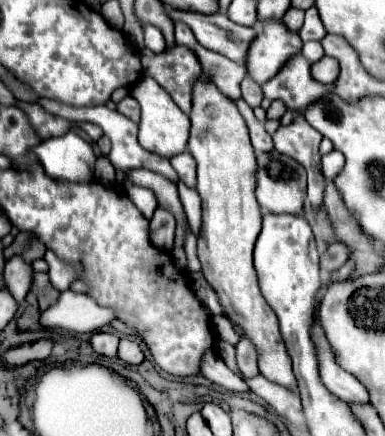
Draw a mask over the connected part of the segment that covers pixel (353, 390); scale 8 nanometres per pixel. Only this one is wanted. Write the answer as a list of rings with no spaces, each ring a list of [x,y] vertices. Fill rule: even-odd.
[[[319,319],[313,325],[313,341],[319,349],[319,369],[321,369],[321,381],[325,383],[325,387],[345,403],[367,405],[369,391],[365,389],[365,385],[361,385],[361,381],[357,377],[353,377],[351,373],[347,373],[333,361],[329,343],[325,341],[325,335],[321,333]]]

